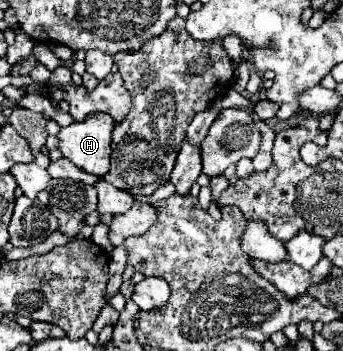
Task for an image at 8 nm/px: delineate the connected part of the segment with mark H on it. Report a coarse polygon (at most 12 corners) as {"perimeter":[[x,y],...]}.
{"perimeter":[[97,112],[57,134],[77,168],[109,172],[113,118]]}

